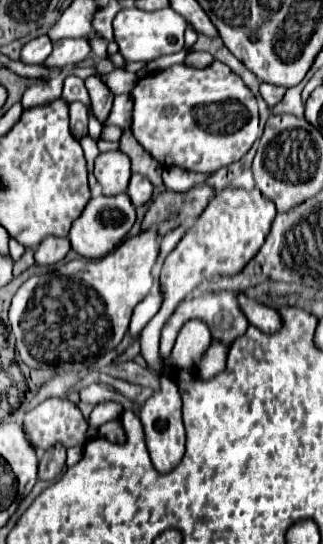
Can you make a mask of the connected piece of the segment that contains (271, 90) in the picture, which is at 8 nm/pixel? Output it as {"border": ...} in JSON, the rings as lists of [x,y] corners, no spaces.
{"border":[[[261,83],[261,89],[259,91],[261,91],[261,97],[265,99],[265,103],[269,105],[269,109],[273,109],[277,105],[277,101],[283,99],[283,95],[285,95],[287,89],[277,87],[277,85],[271,85],[271,83]]]}

